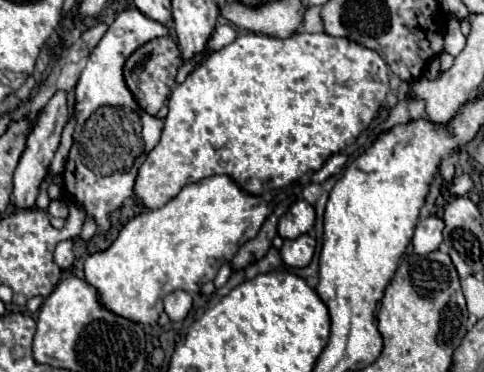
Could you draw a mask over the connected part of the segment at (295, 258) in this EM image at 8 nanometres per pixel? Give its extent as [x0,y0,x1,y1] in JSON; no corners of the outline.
[280,234,316,268]

